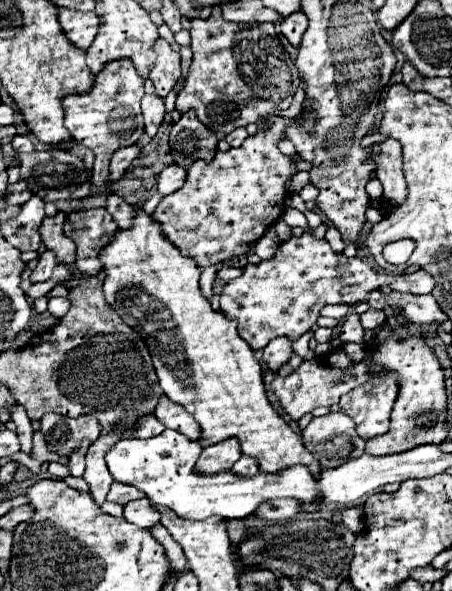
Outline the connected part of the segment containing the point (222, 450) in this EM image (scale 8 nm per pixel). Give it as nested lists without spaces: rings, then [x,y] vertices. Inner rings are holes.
[[[226,439],[224,443],[216,443],[206,447],[196,461],[196,469],[200,475],[216,475],[220,471],[232,469],[232,465],[242,457],[240,443],[234,439]]]

